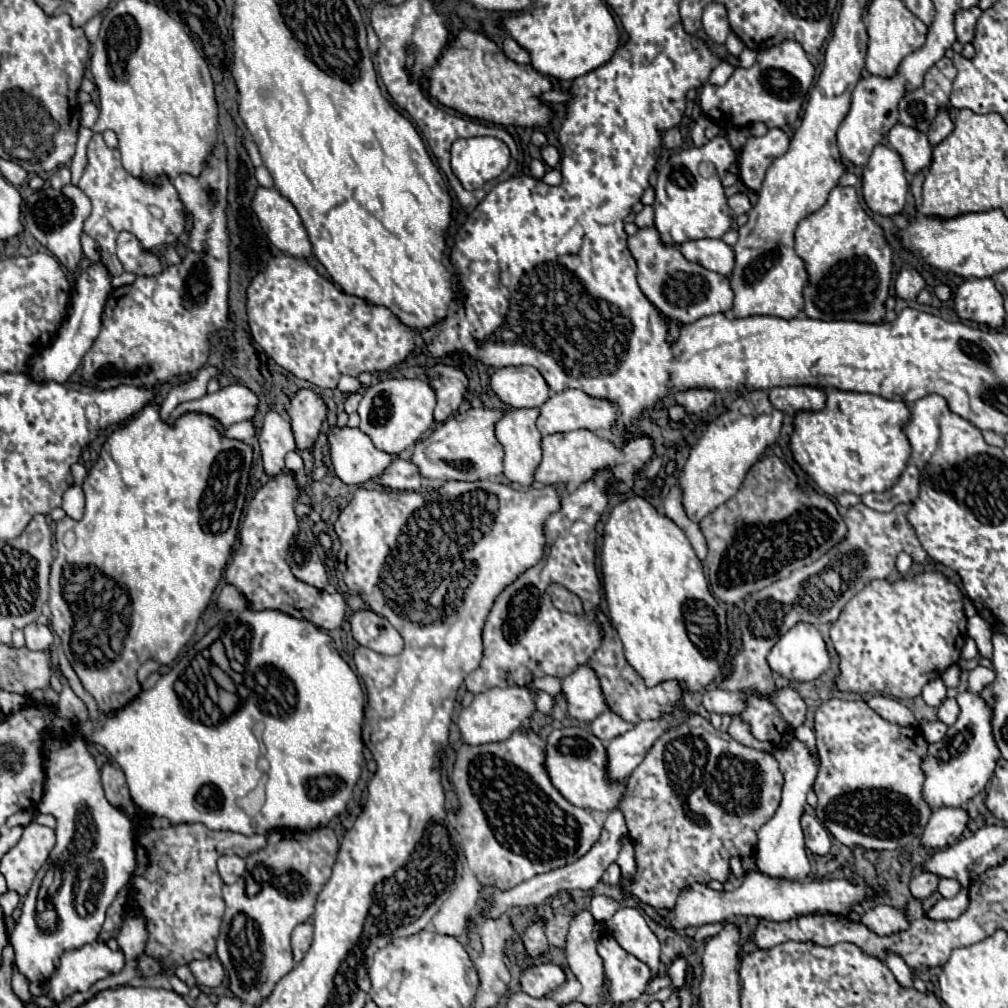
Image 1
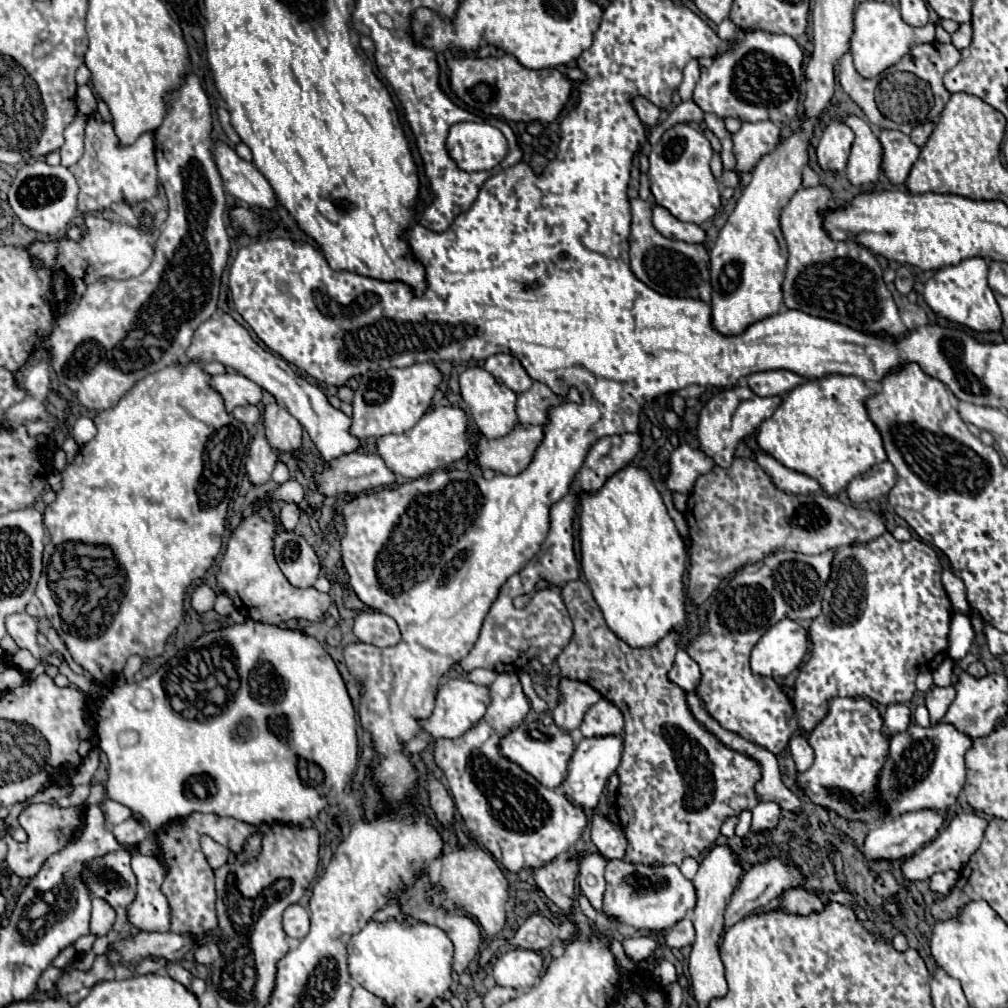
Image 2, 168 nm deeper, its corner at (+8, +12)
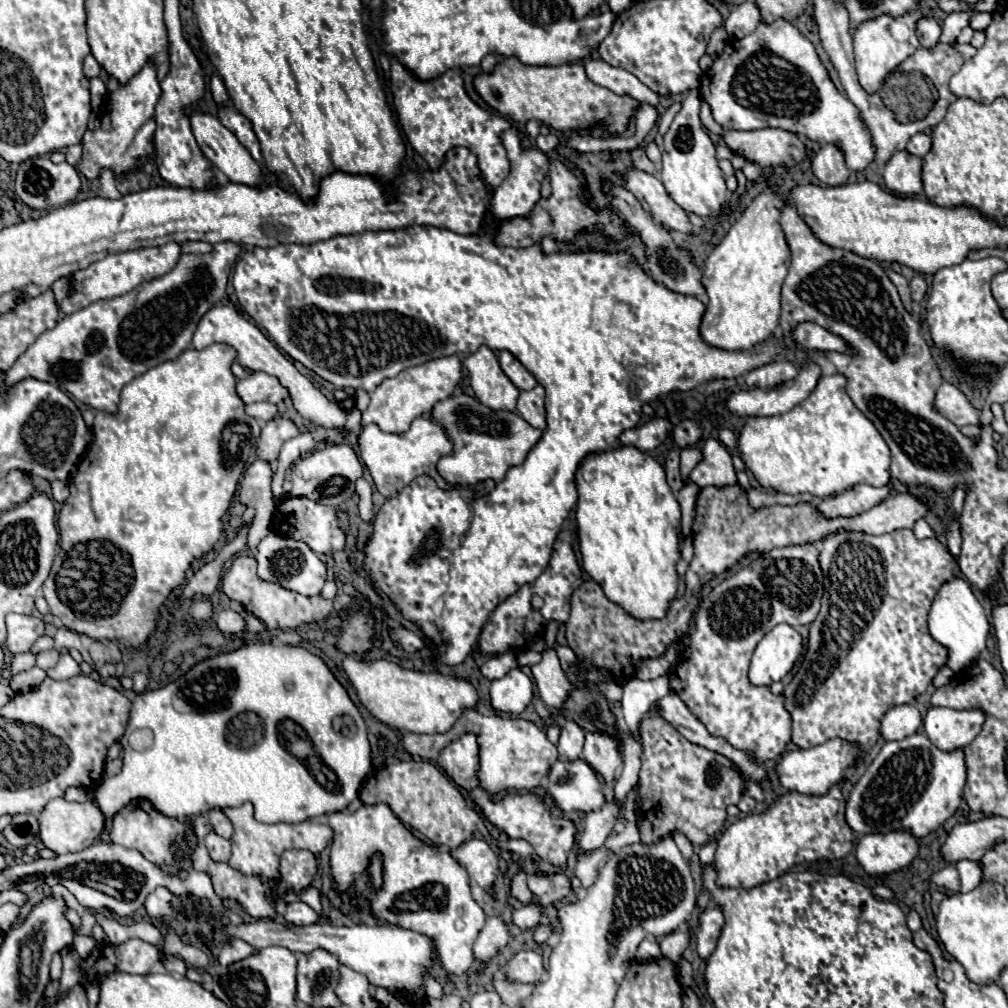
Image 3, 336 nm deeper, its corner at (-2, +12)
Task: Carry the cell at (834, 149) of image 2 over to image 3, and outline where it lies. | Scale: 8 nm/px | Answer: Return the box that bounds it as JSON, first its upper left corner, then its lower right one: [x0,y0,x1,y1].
[812,145,850,185]

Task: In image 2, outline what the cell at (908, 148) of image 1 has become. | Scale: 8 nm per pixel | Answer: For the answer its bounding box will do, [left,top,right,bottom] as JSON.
[878,129,920,183]

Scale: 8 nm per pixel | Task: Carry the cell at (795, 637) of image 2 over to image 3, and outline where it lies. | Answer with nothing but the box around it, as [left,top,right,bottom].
[748,623,802,685]

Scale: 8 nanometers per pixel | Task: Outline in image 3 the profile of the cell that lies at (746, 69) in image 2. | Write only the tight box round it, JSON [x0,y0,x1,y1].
[700,21,874,171]

